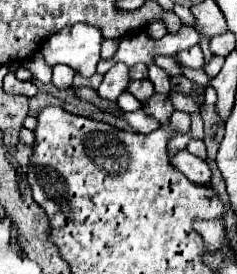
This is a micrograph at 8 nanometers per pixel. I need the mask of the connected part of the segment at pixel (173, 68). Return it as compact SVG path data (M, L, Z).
M157 56L154 62L159 67L163 68L168 75L177 76L182 74L180 65L176 63L174 57Z

